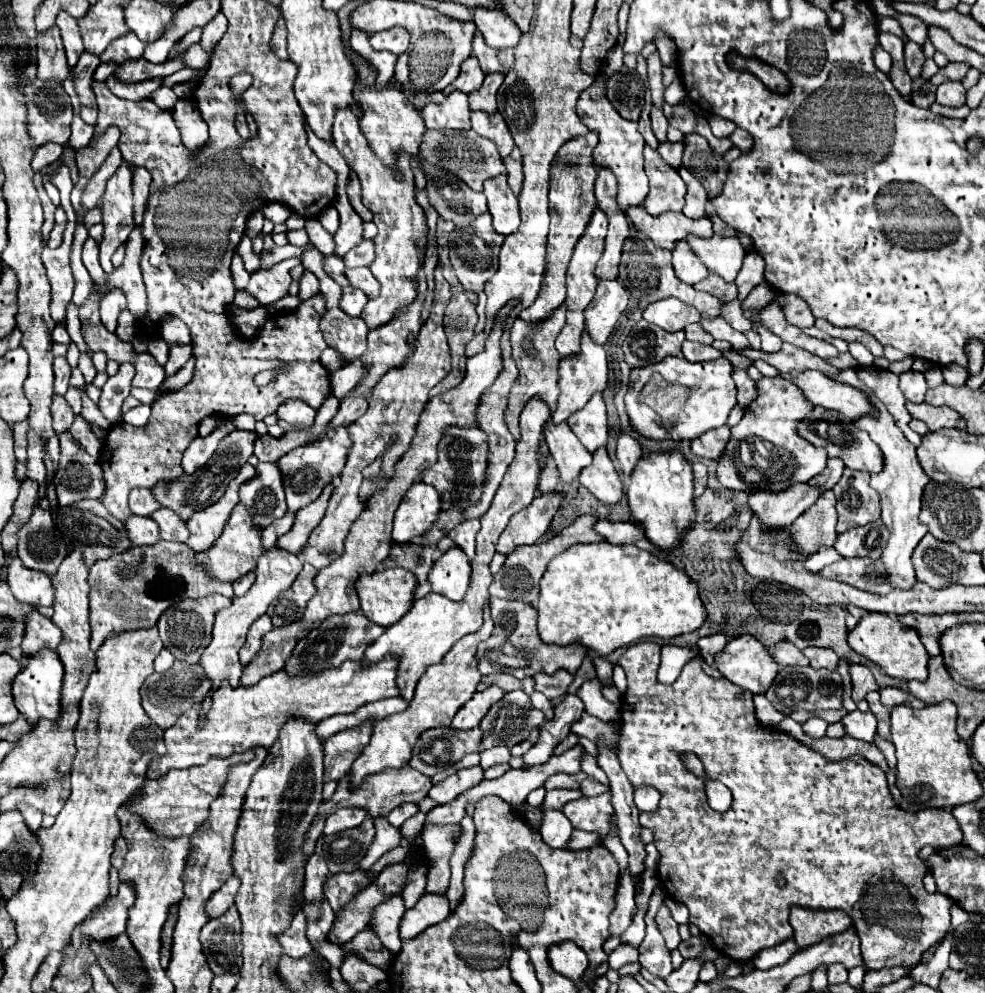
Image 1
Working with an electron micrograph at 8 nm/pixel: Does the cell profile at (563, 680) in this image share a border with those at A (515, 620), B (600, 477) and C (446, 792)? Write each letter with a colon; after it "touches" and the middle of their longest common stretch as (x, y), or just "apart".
A: touches (554, 672)
B: apart
C: apart

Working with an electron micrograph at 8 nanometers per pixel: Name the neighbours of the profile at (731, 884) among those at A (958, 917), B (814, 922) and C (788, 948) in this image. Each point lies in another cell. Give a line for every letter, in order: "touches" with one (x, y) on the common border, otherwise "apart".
A: touches (950, 916)
B: touches (816, 909)
C: touches (771, 946)

